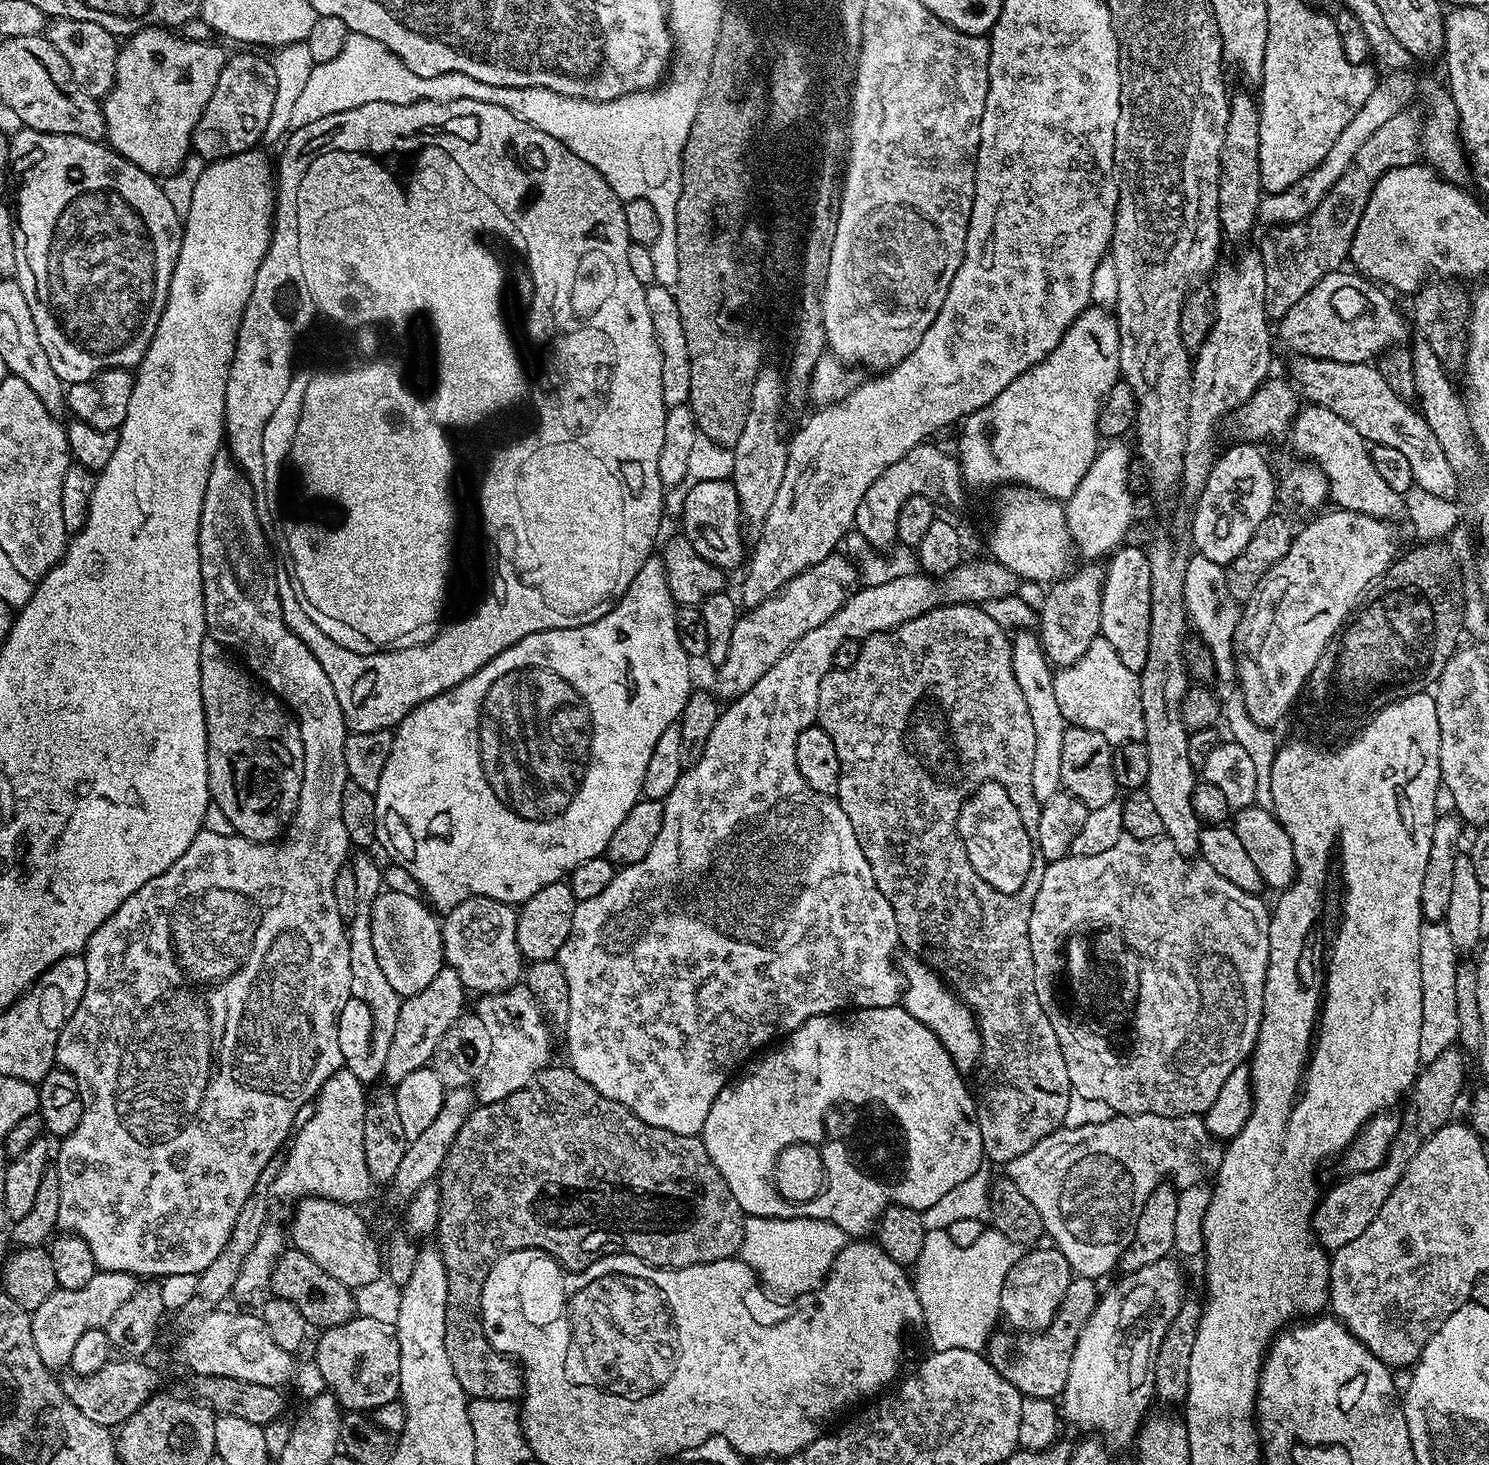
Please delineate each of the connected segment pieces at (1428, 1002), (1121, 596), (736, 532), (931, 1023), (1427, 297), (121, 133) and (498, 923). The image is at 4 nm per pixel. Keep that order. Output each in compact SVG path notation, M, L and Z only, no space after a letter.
M1432 922L1425 923L1420 930L1420 969L1422 970L1422 1042L1420 1043L1421 1061L1438 1058L1446 1049L1459 1041L1458 1002L1454 995L1456 964L1453 953L1439 952L1436 949L1436 928Z
M1106 568L1102 590L1100 635L1118 650L1118 658L1139 674L1146 664L1151 624L1150 568Z
M728 480L699 481L686 495L682 522L683 535L688 537L690 546L694 546L694 550L706 558L706 562L725 570L739 569L745 563L746 548L744 552L744 544L740 541L742 519L738 494Z
M911 954L902 956L898 960L898 972L903 984L902 1006L936 1035L961 1074L971 1073L980 1058L980 1030L971 1008L944 983L940 973L932 971L923 960Z
M1432 278L1420 285L1420 288L1411 297L1412 312L1410 320L1415 331L1430 342L1430 350L1438 354L1438 362L1449 374L1461 371L1464 359L1468 353L1468 313L1470 300L1459 288L1459 283L1448 278Z
M153 26L141 28L139 32L127 37L122 47L116 53L116 77L108 95L103 97L102 107L104 110L104 121L106 122L106 140L112 151L117 152L122 158L126 158L134 166L138 166L146 174L163 178L174 174L180 168L180 164L192 152L192 135L194 126L198 126L198 118L202 118L206 102L210 102L210 94L214 94L214 86L218 86L218 74L222 74L226 52L223 52L215 42L204 43L202 41L185 40L182 35L169 30L164 26Z
M472 896L443 917L444 963L456 971L469 993L505 992L507 988L515 988L521 983L526 961L518 950L517 915L513 905L485 896Z

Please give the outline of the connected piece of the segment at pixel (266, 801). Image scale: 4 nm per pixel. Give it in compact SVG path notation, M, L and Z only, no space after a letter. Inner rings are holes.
M209 636L204 638L202 649L199 651L199 684L202 690L203 714L206 718L206 730L208 731L208 790L211 803L216 804L218 810L222 810L222 814L226 814L226 818L230 818L230 826L234 826L236 835L245 836L253 844L267 844L283 837L288 825L292 823L292 815L298 806L298 794L302 790L302 778L304 777L302 734L300 733L300 725L296 723L296 717L292 715L284 702L264 688L238 662L237 665L231 656L231 651L218 643L216 639Z

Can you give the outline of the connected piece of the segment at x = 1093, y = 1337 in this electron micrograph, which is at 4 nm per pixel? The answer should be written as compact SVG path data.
M1172 1258L1155 1260L1150 1266L1142 1266L1137 1272L1129 1272L1119 1278L1116 1288L1097 1299L1094 1314L1090 1314L1082 1334L1078 1334L1070 1374L1058 1400L1059 1415L1065 1425L1073 1424L1078 1431L1084 1432L1080 1434L1098 1434L1109 1449L1124 1448L1127 1444L1129 1447L1149 1415L1148 1403L1153 1403L1156 1390L1152 1360L1166 1334L1166 1326L1174 1322L1174 1314L1186 1298L1184 1276Z

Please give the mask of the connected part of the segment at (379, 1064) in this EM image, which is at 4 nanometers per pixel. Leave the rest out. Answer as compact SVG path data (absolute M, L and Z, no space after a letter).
M372 854L356 855L351 857L350 866L354 870L354 883L358 890L358 910L354 910L354 918L347 925L350 942L350 990L352 1000L368 1011L368 1020L372 1025L364 1032L366 1046L370 1049L366 1060L351 1059L347 1067L354 1078L358 1078L366 1086L372 1086L377 1083L376 1079L379 1081L384 1075L386 1053L390 1051L390 1038L394 1038L394 1026L398 1023L402 997L394 990L394 986L390 986L390 982L386 982L386 974L382 974L382 965L374 954L374 934L370 934L372 903L379 898L384 888L384 873L381 865L376 865L375 858L368 856Z

